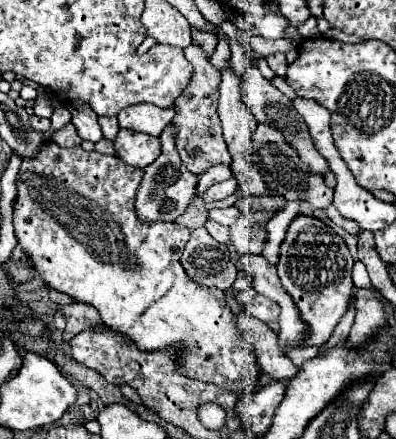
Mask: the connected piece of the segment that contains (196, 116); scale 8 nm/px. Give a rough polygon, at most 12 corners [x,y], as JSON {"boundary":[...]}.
{"boundary":[[183,49],[191,83],[175,101],[175,147],[201,175],[231,163],[217,115],[221,73]]}

